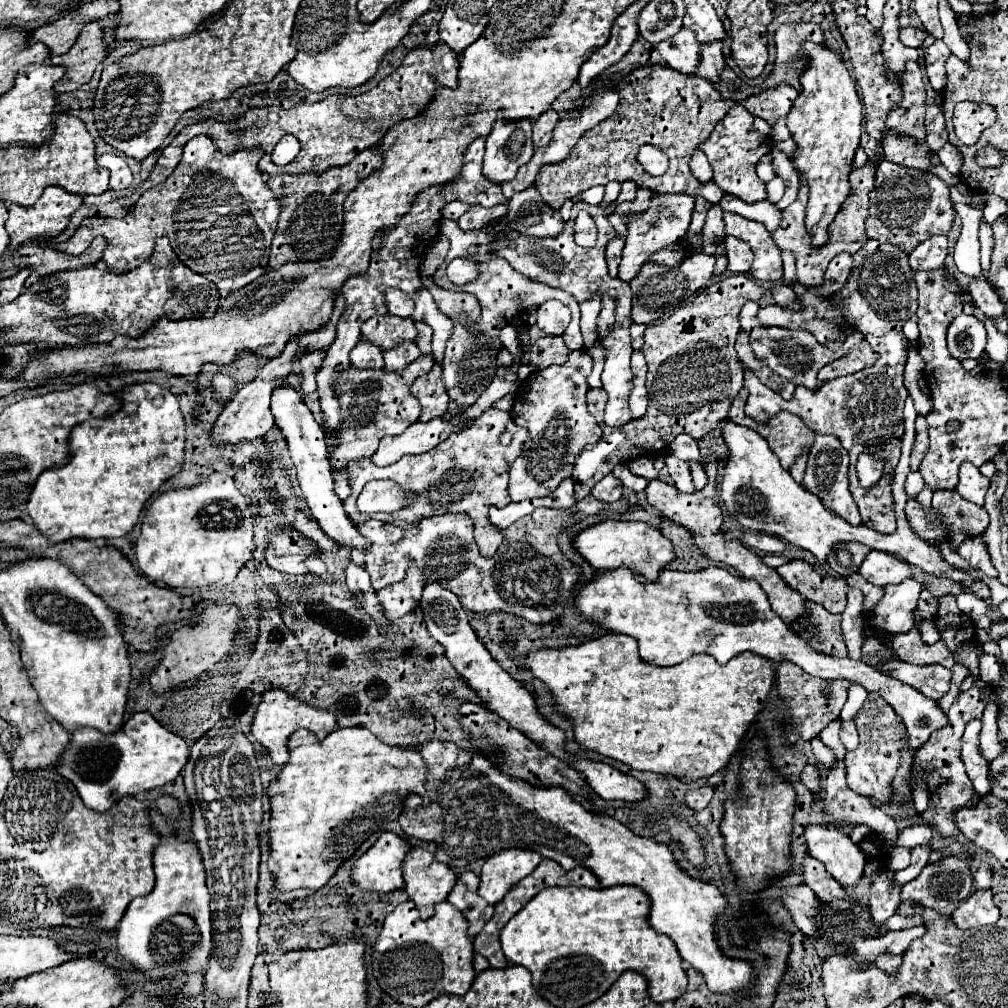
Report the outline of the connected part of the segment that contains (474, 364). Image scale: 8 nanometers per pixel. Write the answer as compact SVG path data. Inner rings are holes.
M443 219L441 221L441 233L445 233L447 239L451 239L451 249L449 249L443 265L435 271L433 281L439 283L439 287L443 287L443 289L471 293L481 303L481 319L473 327L465 329L459 323L455 323L455 331L453 331L449 343L447 343L447 349L445 349L445 359L441 361L441 369L443 369L441 379L443 379L445 387L447 387L449 397L459 407L467 407L467 405L475 403L475 399L487 389L487 385L495 377L495 371L497 371L495 355L499 353L499 347L501 347L499 329L505 327L507 323L511 323L515 317L523 317L533 305L541 305L541 303L545 303L549 299L559 299L561 303L567 305L571 310L571 321L561 337L567 343L569 349L581 349L583 347L580 329L580 307L573 295L569 295L569 293L565 293L561 289L547 287L543 283L535 283L535 281L527 279L525 275L517 273L505 259L497 259L495 255L487 255L491 251L491 247L489 247L491 239L487 239L483 235L483 231L463 231L463 229L459 229L457 221ZM463 255L467 255L467 257L473 255L481 263L481 273L479 273L475 283L467 283L463 287L457 287L457 285L449 283L449 279L445 275L445 265L451 259L463 257Z

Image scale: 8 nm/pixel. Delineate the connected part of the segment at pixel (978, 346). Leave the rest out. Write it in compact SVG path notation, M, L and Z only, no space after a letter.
M961 313L947 327L947 345L955 359L979 359L985 351L985 325L975 315Z

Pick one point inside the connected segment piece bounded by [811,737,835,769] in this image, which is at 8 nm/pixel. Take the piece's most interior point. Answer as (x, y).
(823, 754)

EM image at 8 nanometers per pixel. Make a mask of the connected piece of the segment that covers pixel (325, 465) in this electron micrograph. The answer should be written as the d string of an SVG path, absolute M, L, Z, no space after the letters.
M289 385L275 387L273 397L271 397L271 411L273 411L273 417L275 417L275 425L281 429L283 437L287 439L289 455L291 455L291 459L295 463L297 479L299 479L299 485L303 489L307 507L311 509L311 513L317 519L317 523L323 529L323 533L327 537L331 537L335 543L339 543L343 547L349 547L349 549L365 551L367 547L371 547L371 541L367 541L363 535L359 535L357 527L347 517L341 499L335 497L335 489L333 489L335 483L331 479L331 463L327 459L325 433L323 433L321 425L313 419L313 415L307 409L301 393L297 389L289 387Z

